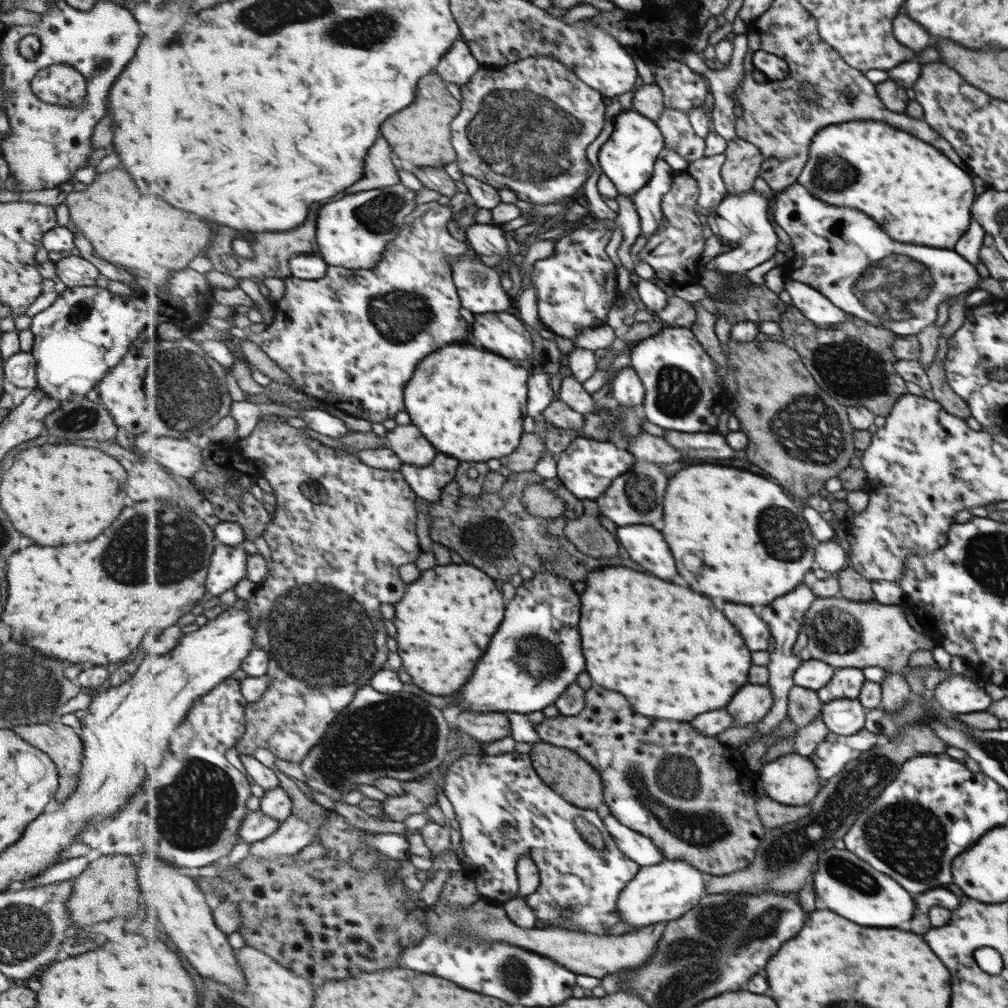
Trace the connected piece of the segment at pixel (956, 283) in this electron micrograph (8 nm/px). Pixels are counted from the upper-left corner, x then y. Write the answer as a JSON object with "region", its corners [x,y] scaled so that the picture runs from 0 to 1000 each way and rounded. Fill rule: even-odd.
{"region":[[[792,181],[769,192],[769,198],[770,221],[781,230],[790,250],[789,256],[777,259],[779,275],[799,279],[840,313],[879,325],[889,334],[910,333],[926,320],[933,300],[973,278],[966,263],[945,247],[888,240],[856,210],[813,199]]]}

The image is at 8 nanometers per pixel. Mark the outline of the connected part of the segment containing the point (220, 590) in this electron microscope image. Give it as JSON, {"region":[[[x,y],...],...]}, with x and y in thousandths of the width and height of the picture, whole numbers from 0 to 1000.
{"region":[[[216,540],[209,552],[209,561],[205,570],[207,589],[217,592],[225,585],[232,585],[247,567],[247,550],[241,542],[223,542]]]}

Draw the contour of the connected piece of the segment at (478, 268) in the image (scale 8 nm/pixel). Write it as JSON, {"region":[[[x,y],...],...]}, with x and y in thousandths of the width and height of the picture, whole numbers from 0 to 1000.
{"region":[[[470,249],[452,256],[448,269],[458,303],[466,310],[499,310],[507,304],[507,297],[497,284],[497,272],[490,265],[481,264]]]}

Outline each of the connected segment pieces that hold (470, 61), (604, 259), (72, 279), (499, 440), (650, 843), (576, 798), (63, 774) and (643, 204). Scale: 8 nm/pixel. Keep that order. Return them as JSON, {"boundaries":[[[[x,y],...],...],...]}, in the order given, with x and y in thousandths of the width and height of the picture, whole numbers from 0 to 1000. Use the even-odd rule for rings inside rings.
{"boundaries":[[[[456,38],[438,60],[433,70],[441,81],[451,83],[456,88],[467,81],[467,77],[475,71],[476,67],[477,63],[469,56],[466,44]]],[[[590,217],[553,236],[549,252],[530,261],[527,279],[534,288],[536,317],[549,331],[569,338],[581,325],[601,321],[615,290],[611,264],[602,252],[608,232],[609,225],[605,219]]],[[[68,253],[54,260],[57,276],[65,285],[91,285],[98,274],[96,267],[78,253]]],[[[443,343],[436,349],[424,353],[420,361],[416,361],[416,369],[412,369],[412,377],[404,383],[404,409],[410,415],[410,421],[430,438],[430,442],[441,450],[447,450],[459,457],[483,458],[489,454],[498,455],[509,450],[518,438],[519,419],[524,411],[523,383],[525,367],[509,361],[507,357],[479,349],[473,345],[459,343]]],[[[606,807],[598,811],[598,813],[613,841],[626,853],[633,855],[637,860],[656,857],[660,853],[659,845],[645,829],[624,821]]],[[[537,734],[529,738],[526,749],[535,770],[538,770],[538,773],[547,782],[551,783],[561,794],[565,795],[566,798],[591,805],[596,798],[600,797],[597,770],[593,763],[578,753],[573,746]]],[[[45,716],[34,719],[19,719],[13,722],[17,730],[20,730],[25,736],[31,740],[38,742],[44,746],[55,759],[58,768],[58,781],[54,786],[54,792],[51,801],[54,797],[63,797],[67,790],[73,785],[77,768],[79,765],[79,754],[81,751],[81,736],[68,720],[57,716]]],[[[655,155],[649,167],[649,174],[637,189],[629,192],[627,201],[635,212],[636,231],[643,236],[656,224],[659,217],[657,201],[667,188],[672,172]]]]}

